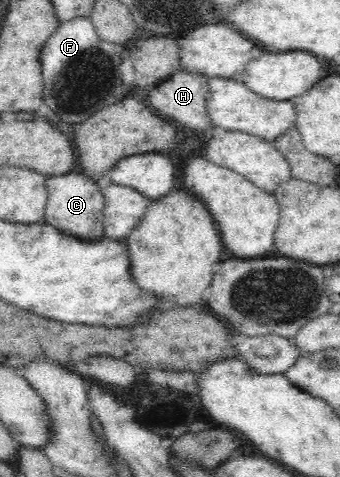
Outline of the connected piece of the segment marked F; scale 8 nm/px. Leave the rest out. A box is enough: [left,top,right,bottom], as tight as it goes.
[42,17,128,124]

